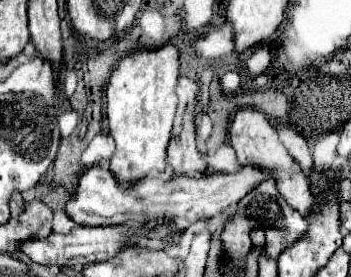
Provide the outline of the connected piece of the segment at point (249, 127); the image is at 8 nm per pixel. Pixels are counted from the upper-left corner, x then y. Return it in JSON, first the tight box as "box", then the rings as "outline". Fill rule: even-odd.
{"box":[228,108,314,216],"outline":[[[254,108],[238,110],[232,118],[232,122],[230,122],[228,134],[230,134],[230,144],[236,152],[238,162],[262,166],[268,172],[272,172],[272,176],[278,180],[278,190],[284,196],[284,200],[292,208],[296,208],[302,216],[308,216],[308,210],[314,208],[314,196],[312,196],[312,190],[310,190],[310,182],[306,180],[306,174],[300,170],[300,166],[290,158],[286,148],[278,142],[278,134],[272,128],[272,124],[268,122],[266,114],[254,110]]]}

